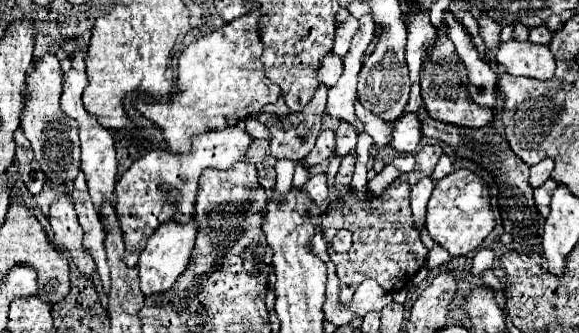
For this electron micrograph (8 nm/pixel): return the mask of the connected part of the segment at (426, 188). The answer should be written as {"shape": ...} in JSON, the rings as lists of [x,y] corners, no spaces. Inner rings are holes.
{"shape":[[[431,177],[421,179],[413,189],[411,189],[411,209],[413,209],[413,221],[415,227],[421,231],[425,227],[425,207],[433,191],[433,181]]]}

